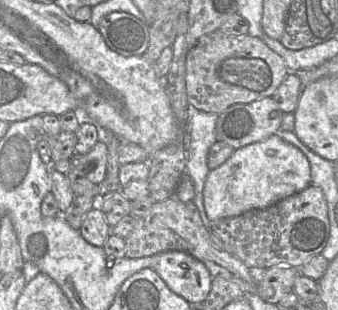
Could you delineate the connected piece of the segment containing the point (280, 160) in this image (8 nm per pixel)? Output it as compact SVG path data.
M277 135L236 149L222 165L209 171L203 189L204 208L210 221L266 209L301 192L311 184L307 157Z

